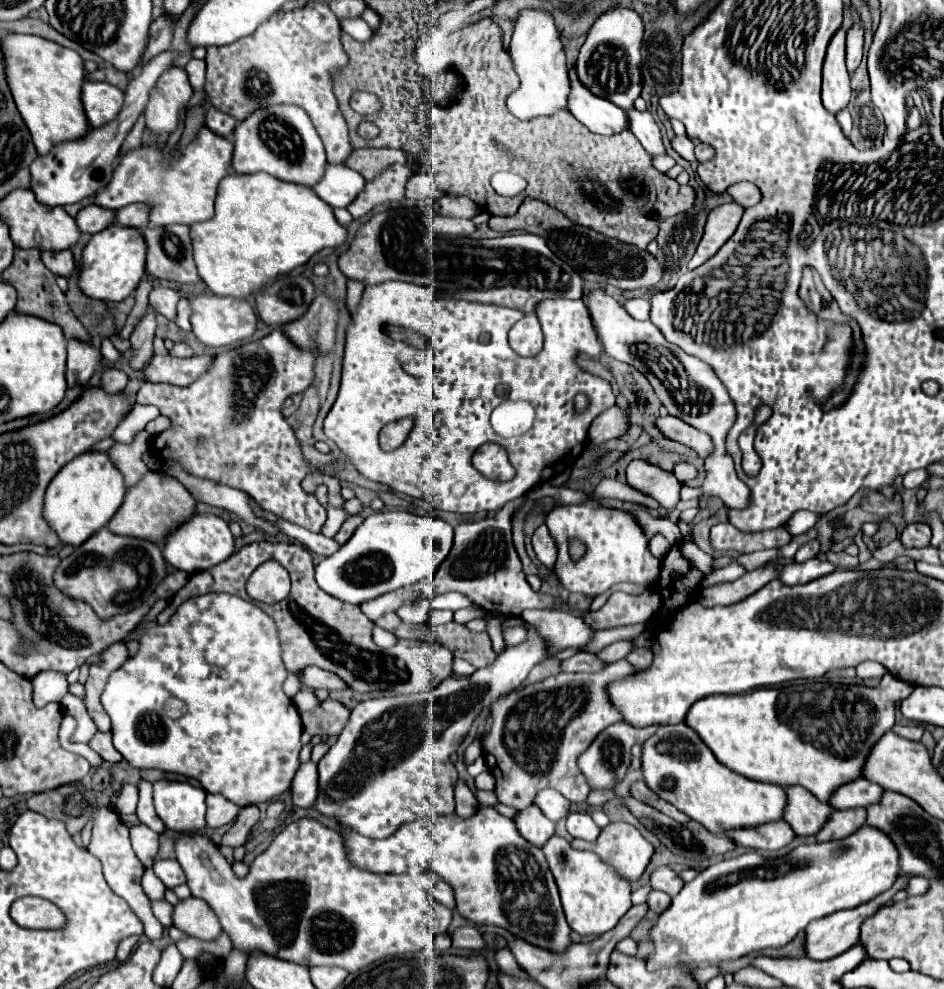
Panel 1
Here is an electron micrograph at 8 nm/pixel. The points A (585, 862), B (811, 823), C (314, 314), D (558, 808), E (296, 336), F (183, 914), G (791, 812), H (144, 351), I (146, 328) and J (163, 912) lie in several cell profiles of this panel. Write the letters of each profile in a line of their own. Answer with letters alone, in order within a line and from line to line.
A
B G
C E
D
F
H I
J

